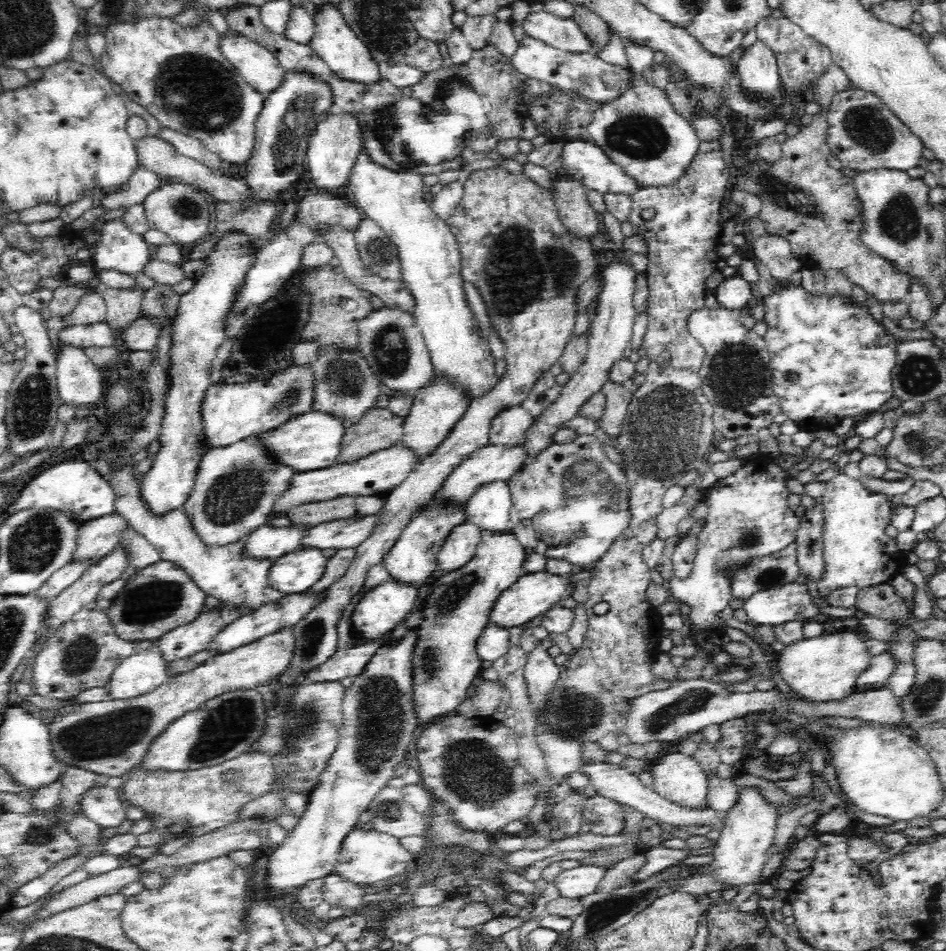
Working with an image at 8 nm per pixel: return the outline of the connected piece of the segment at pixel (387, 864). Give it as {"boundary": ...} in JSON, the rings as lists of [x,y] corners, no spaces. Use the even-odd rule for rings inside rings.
{"boundary":[[[360,826],[348,832],[342,841],[335,873],[342,880],[352,882],[359,887],[372,886],[374,882],[386,882],[396,878],[412,868],[415,858],[397,837],[380,832],[377,829],[362,830]]]}

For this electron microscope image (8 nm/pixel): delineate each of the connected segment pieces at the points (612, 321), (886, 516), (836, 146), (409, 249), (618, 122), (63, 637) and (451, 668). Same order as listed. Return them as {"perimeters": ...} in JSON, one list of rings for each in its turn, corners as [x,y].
{"perimeters":[[[[615,258],[613,263],[603,273],[603,290],[596,298],[596,304],[591,314],[591,333],[589,338],[588,356],[582,368],[563,387],[562,394],[556,402],[549,406],[540,418],[537,418],[533,425],[527,430],[528,440],[523,440],[532,458],[537,455],[542,448],[552,444],[552,434],[558,424],[564,420],[572,418],[578,414],[578,408],[590,394],[602,388],[603,383],[608,381],[607,374],[610,366],[618,363],[623,357],[624,350],[631,345],[632,326],[636,311],[632,305],[632,296],[635,292],[635,273],[631,268],[623,266],[619,258]]],[[[838,473],[825,483],[826,489],[818,500],[824,523],[825,560],[823,579],[818,584],[819,594],[824,597],[840,587],[886,583],[888,578],[902,573],[907,566],[906,552],[899,550],[895,539],[884,531],[891,524],[893,515],[891,498],[871,493],[862,482],[845,473]]],[[[850,84],[846,90],[837,92],[829,108],[829,131],[827,143],[846,168],[868,172],[879,168],[907,171],[918,167],[925,144],[873,92],[866,92]]],[[[364,137],[358,138],[358,152],[354,158],[354,166],[348,174],[347,189],[352,192],[356,206],[364,212],[367,219],[378,224],[378,227],[391,239],[402,260],[402,273],[407,288],[415,298],[415,319],[421,328],[426,347],[430,350],[434,372],[450,372],[465,384],[474,397],[486,395],[499,381],[494,372],[495,358],[489,348],[484,345],[474,329],[474,319],[470,309],[466,307],[462,289],[461,259],[455,237],[449,232],[449,226],[432,211],[430,204],[424,201],[424,183],[420,174],[412,171],[398,172],[386,168],[372,160],[368,154]]],[[[632,74],[628,78],[627,89],[617,97],[601,104],[594,113],[594,120],[588,126],[591,142],[606,153],[610,162],[622,169],[622,174],[630,177],[639,187],[663,187],[672,184],[682,176],[696,156],[701,141],[694,128],[674,114],[670,101],[662,95],[658,87],[648,84],[642,74]]],[[[98,608],[80,609],[45,646],[29,667],[31,678],[28,682],[36,695],[54,701],[72,700],[88,688],[105,688],[114,669],[135,653],[131,642],[114,635],[114,625],[105,611]]],[[[502,528],[502,529],[481,529],[481,540],[478,545],[476,554],[474,558],[470,560],[468,564],[465,564],[460,570],[451,572],[450,574],[446,574],[446,576],[442,576],[442,578],[438,577],[436,580],[436,584],[434,584],[434,588],[432,588],[432,592],[430,592],[430,596],[428,596],[428,600],[424,602],[424,616],[426,616],[426,620],[422,622],[422,640],[418,641],[417,644],[417,654],[414,655],[413,658],[413,667],[414,667],[414,680],[413,680],[413,702],[414,702],[414,711],[415,711],[415,719],[417,720],[417,724],[429,724],[432,725],[437,723],[438,721],[448,717],[451,714],[456,714],[456,708],[462,704],[466,700],[466,693],[470,686],[476,686],[476,682],[480,679],[480,672],[485,667],[482,664],[480,657],[478,657],[477,648],[476,648],[476,640],[478,640],[478,636],[482,634],[482,631],[488,626],[486,622],[486,614],[490,612],[490,608],[494,606],[495,600],[500,596],[500,593],[506,588],[508,588],[511,584],[514,584],[514,581],[518,580],[522,575],[522,566],[524,561],[526,560],[526,547],[518,540],[516,533],[512,528]]]]}

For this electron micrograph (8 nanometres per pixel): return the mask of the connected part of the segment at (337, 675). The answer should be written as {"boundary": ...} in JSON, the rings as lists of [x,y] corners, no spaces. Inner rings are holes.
{"boundary":[[[351,618],[341,620],[339,622],[339,651],[325,665],[311,672],[310,681],[337,682],[346,676],[358,676],[378,648],[398,640],[408,630],[408,626],[400,622],[383,636],[366,637],[361,636],[361,632],[357,631]]]}

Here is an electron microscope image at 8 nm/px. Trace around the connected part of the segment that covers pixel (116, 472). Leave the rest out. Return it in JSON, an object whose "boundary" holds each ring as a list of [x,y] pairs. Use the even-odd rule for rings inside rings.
{"boundary":[[[137,463],[111,468],[113,479],[110,484],[112,484],[113,492],[117,495],[115,512],[120,514],[127,524],[143,534],[152,546],[156,547],[162,560],[177,564],[184,572],[188,573],[188,576],[202,589],[202,592],[221,600],[234,611],[236,616],[255,613],[260,608],[276,604],[285,597],[285,594],[275,591],[268,584],[271,560],[244,559],[242,548],[248,537],[241,539],[241,543],[238,543],[237,546],[208,551],[198,538],[195,538],[194,531],[190,530],[190,523],[186,520],[184,507],[177,508],[173,514],[165,516],[165,519],[150,518],[138,500],[140,482],[136,482],[132,475],[133,468]]]}

